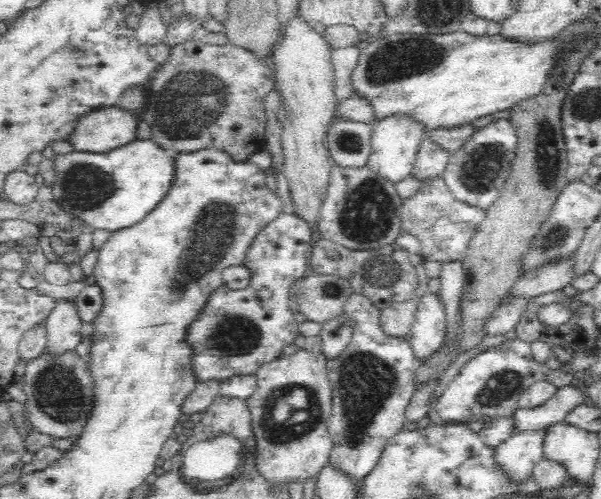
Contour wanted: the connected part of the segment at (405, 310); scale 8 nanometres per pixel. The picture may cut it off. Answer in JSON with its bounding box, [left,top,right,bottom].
[379,299,416,337]

